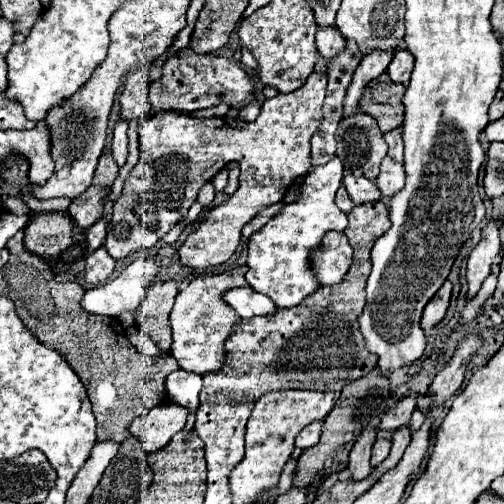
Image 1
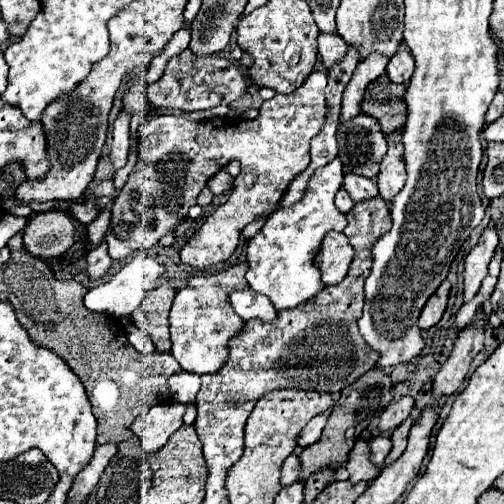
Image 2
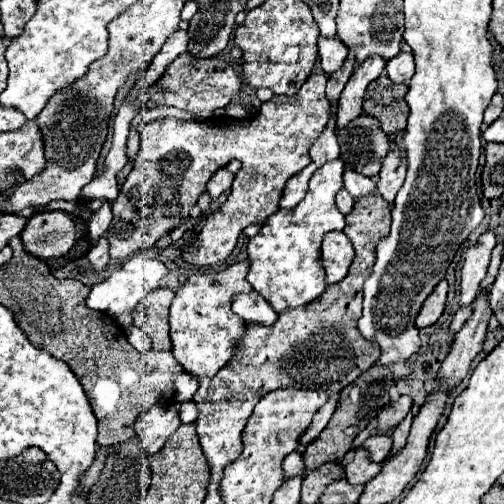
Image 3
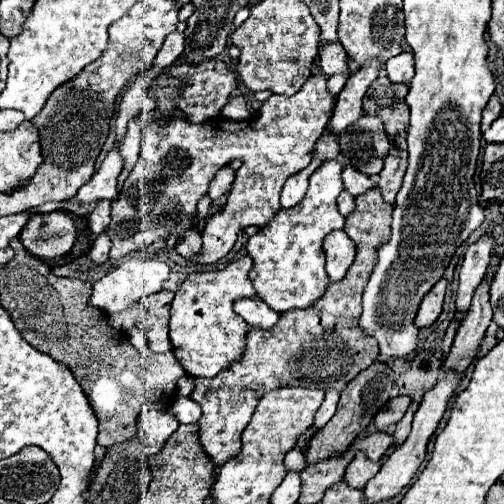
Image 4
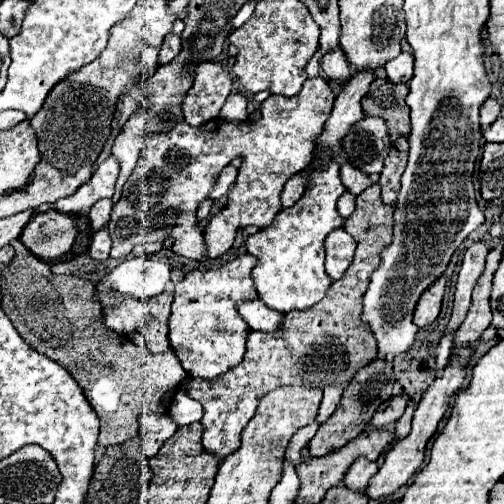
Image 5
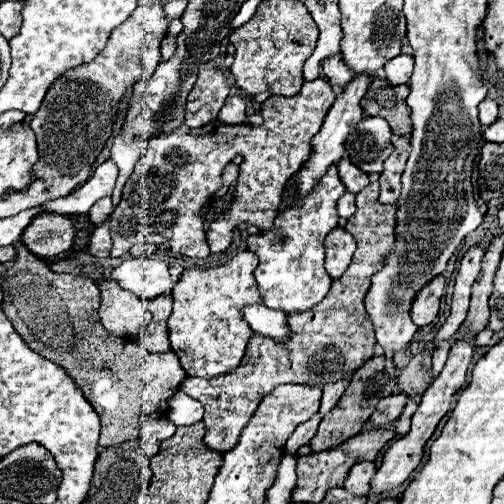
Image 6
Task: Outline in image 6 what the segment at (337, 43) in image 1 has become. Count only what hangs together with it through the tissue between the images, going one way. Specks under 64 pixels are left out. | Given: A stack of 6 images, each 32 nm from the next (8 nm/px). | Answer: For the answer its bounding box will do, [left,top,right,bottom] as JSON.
[322,54,354,90]

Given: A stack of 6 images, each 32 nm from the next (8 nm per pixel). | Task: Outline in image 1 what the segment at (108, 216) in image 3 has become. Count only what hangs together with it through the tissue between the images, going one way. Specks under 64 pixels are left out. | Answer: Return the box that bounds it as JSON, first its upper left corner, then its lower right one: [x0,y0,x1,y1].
[86,216,108,250]

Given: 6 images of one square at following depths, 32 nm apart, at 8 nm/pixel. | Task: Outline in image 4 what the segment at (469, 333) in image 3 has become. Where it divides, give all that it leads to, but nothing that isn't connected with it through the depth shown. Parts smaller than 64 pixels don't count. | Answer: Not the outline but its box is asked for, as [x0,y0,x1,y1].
[442,262,496,374]

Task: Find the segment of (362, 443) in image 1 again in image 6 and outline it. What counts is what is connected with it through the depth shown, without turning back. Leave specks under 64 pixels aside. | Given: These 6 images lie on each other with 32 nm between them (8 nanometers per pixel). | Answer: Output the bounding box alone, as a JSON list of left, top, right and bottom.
[344,462,376,496]

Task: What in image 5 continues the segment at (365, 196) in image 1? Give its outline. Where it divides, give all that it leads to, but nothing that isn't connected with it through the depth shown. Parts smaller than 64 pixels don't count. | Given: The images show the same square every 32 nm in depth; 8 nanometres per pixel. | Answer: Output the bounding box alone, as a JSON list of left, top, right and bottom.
[340,162,372,196]

